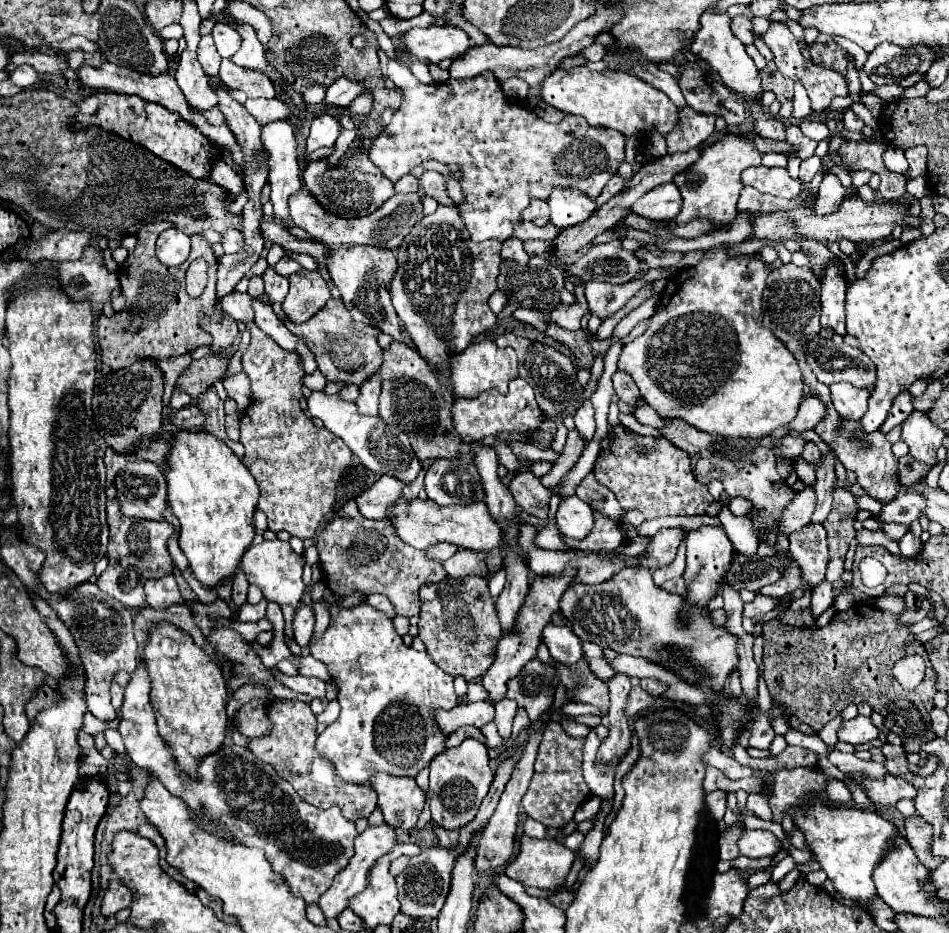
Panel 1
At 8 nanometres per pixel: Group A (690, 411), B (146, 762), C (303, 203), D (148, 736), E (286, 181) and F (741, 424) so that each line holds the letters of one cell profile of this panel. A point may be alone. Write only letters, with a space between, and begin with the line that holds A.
A F
B D
C
E

